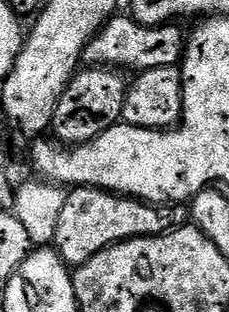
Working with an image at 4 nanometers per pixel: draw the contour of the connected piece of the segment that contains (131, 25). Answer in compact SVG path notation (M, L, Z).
M112 16L107 19L95 39L88 42L83 53L83 62L91 68L118 68L120 71L142 72L149 68L179 66L187 52L188 35L182 25L164 24L146 26L130 16Z

